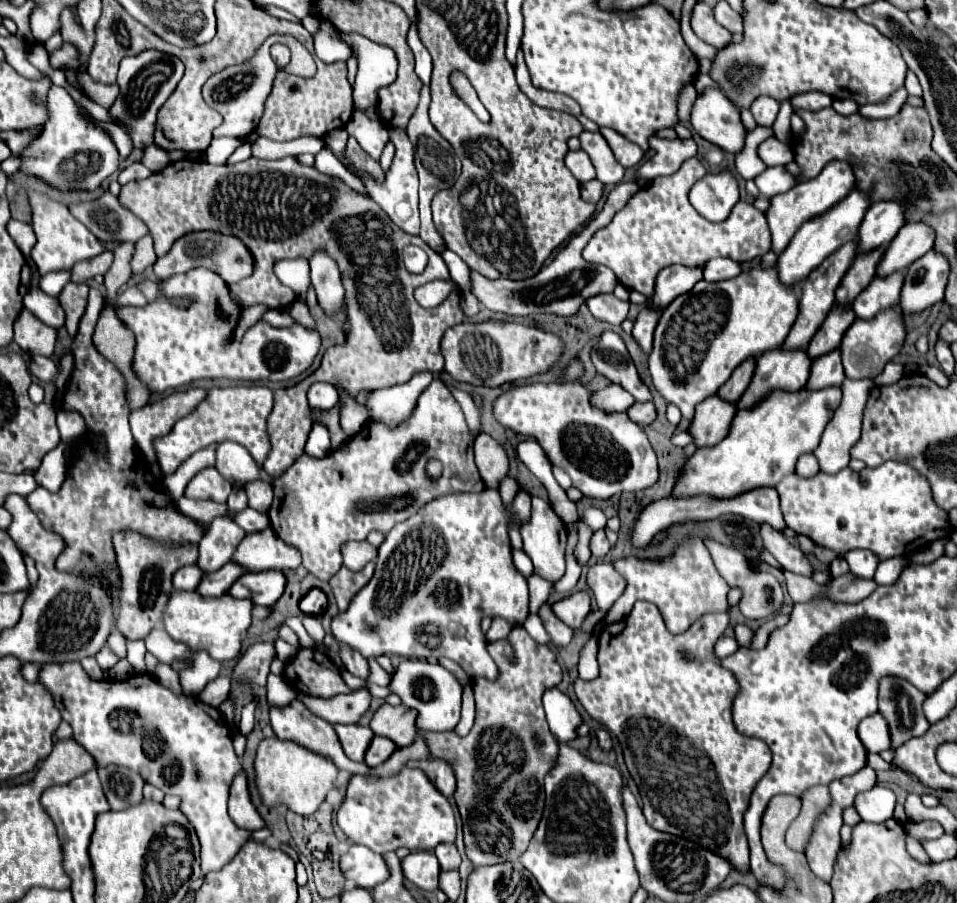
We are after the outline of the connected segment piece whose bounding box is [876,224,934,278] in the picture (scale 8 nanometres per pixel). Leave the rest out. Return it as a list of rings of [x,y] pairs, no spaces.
[[[904,224],[894,240],[884,250],[882,260],[876,266],[876,276],[888,276],[900,270],[906,270],[912,262],[922,258],[934,246],[934,230],[926,224],[910,226]]]

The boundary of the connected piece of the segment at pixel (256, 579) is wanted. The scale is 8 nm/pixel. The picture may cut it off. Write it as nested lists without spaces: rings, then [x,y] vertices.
[[[278,570],[246,572],[228,590],[234,598],[248,598],[254,606],[272,606],[282,596],[286,578]]]

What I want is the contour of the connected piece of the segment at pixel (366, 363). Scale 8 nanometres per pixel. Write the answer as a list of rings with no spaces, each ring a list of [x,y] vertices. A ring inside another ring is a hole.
[[[248,158],[238,164],[222,166],[204,160],[180,160],[144,180],[124,184],[118,196],[120,204],[148,226],[158,256],[166,254],[176,238],[196,230],[212,230],[240,238],[254,258],[254,274],[230,288],[242,308],[258,302],[268,304],[270,308],[286,308],[292,304],[294,292],[284,286],[272,270],[278,260],[310,260],[314,252],[326,250],[338,264],[346,292],[344,300],[350,332],[344,344],[330,346],[324,352],[322,364],[314,374],[292,388],[274,392],[274,410],[268,416],[272,452],[264,462],[264,470],[270,478],[282,476],[286,468],[304,454],[304,444],[312,428],[306,400],[308,386],[314,382],[330,382],[344,390],[354,390],[354,386],[358,386],[354,394],[360,394],[404,384],[418,372],[430,370],[432,374],[438,374],[444,368],[440,340],[448,328],[464,320],[458,306],[460,292],[452,292],[448,300],[434,308],[422,308],[414,300],[414,288],[420,284],[450,278],[442,256],[422,242],[420,236],[398,230],[374,200],[358,196],[340,180],[336,198],[328,194],[328,188],[332,186],[336,186],[336,178],[324,176],[316,168],[302,166],[294,158],[274,162]],[[260,190],[266,190],[268,196],[258,194],[254,198],[254,192]],[[292,194],[296,194],[296,200],[290,200]],[[408,244],[414,244],[428,254],[428,264],[422,274],[412,274],[404,266],[402,250]]]

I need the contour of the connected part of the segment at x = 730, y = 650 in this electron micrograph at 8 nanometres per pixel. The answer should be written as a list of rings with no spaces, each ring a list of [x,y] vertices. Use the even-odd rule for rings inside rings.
[[[722,636],[722,638],[716,642],[716,652],[718,652],[720,658],[726,658],[726,656],[734,654],[738,648],[740,648],[740,646],[738,646],[736,638],[730,638],[730,636]]]

